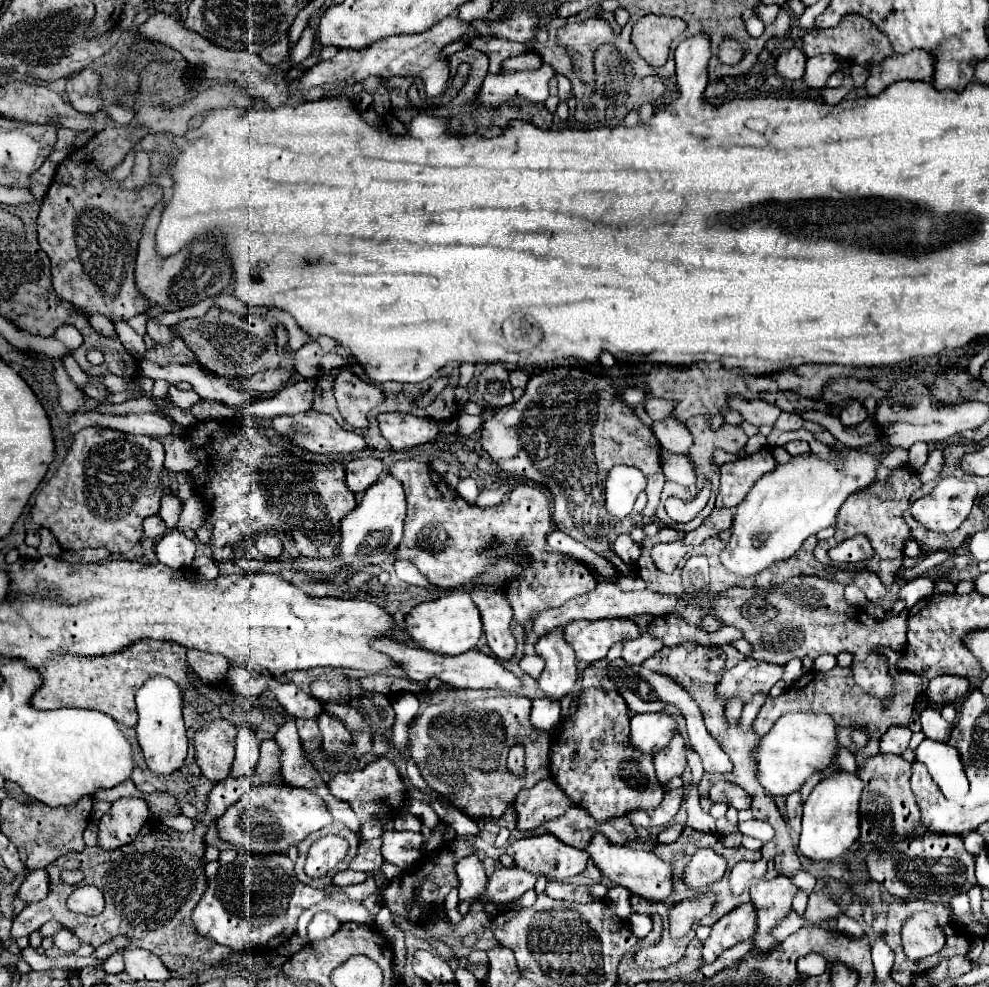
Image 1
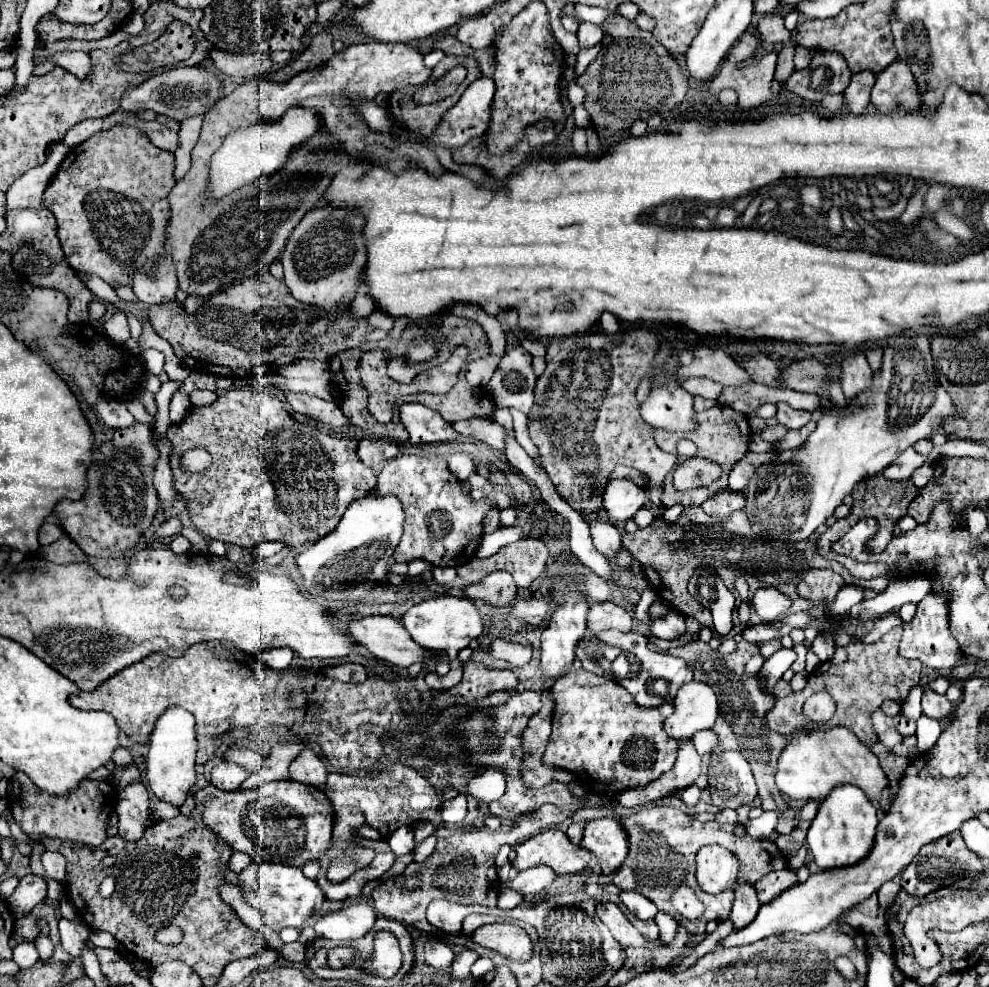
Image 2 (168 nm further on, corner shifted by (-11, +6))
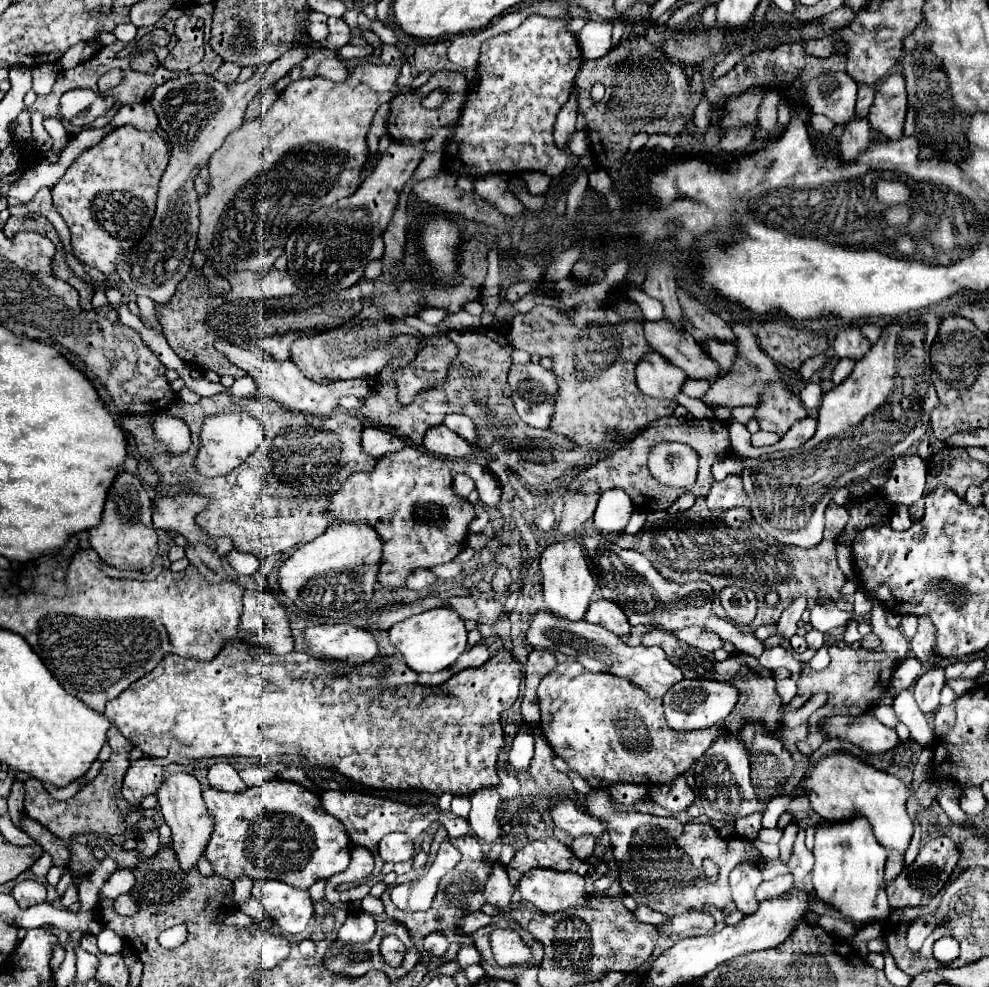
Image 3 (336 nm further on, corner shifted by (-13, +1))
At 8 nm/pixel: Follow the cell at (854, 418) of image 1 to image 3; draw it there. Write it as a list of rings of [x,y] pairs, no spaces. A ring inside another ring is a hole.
[[[857,328],[839,332],[833,342],[833,350],[835,350],[837,358],[851,358],[855,362],[859,362],[869,348],[871,346],[869,346],[867,338]]]

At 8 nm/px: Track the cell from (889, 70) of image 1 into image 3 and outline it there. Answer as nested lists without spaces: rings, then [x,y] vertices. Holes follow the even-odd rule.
[[[903,74],[887,76],[877,92],[873,106],[869,110],[869,122],[887,140],[897,140],[903,136],[903,124],[907,116],[907,90]]]

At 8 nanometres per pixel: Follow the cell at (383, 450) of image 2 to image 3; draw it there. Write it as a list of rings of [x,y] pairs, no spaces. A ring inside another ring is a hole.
[[[365,428],[363,430],[363,452],[367,452],[369,456],[373,456],[375,460],[391,454],[391,452],[399,452],[405,446],[403,440],[399,440],[397,436],[379,430],[379,428]]]

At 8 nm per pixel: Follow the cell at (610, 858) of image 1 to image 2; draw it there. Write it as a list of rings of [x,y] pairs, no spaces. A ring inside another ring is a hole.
[[[613,817],[589,821],[583,831],[581,847],[599,859],[603,873],[613,873],[619,869],[629,849],[625,831],[621,831],[619,821]]]

